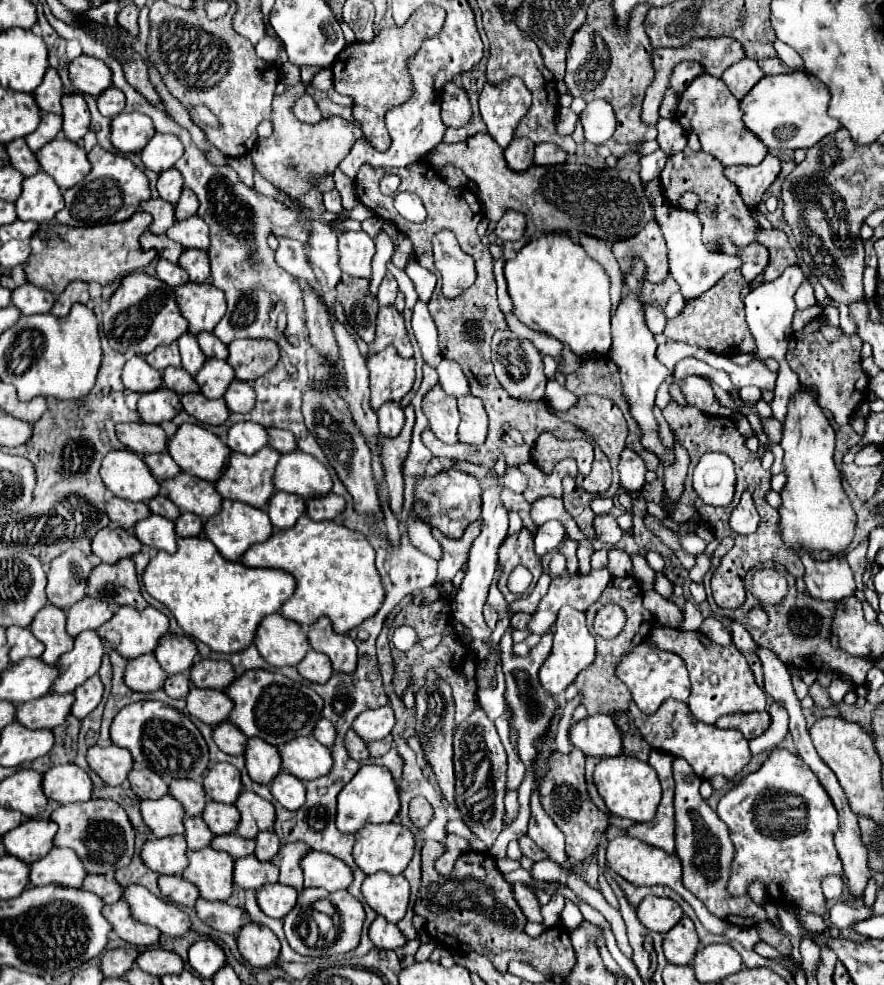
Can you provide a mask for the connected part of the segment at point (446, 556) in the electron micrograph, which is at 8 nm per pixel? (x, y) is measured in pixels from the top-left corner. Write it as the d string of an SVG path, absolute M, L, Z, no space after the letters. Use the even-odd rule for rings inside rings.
M475 521L471 523L467 529L465 529L465 535L455 541L455 539L447 539L445 535L439 533L439 529L431 529L435 539L441 543L443 547L443 555L439 559L439 575L437 575L437 583L445 583L445 581L451 581L455 577L455 573L463 567L465 563L465 557L467 557L467 551L475 539L475 535L479 535L479 527L481 523Z

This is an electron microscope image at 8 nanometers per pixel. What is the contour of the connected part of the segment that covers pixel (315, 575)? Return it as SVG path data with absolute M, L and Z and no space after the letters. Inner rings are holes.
M301 515L291 529L275 531L265 543L253 545L241 557L241 563L249 567L285 569L295 577L297 589L285 607L281 607L281 615L301 625L329 617L335 633L347 633L373 617L385 599L381 575L375 565L375 549L363 533L351 531L335 521L313 521Z

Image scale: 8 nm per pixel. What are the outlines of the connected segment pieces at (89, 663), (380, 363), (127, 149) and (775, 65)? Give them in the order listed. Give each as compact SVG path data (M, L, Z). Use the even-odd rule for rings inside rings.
M85 631L75 637L75 647L61 655L57 665L61 667L61 677L53 683L53 691L71 693L77 685L85 683L101 667L101 657L105 653L103 639L97 631Z
M395 347L367 359L371 373L371 407L377 411L385 401L401 401L413 387L415 381L415 359L397 355Z
M119 113L111 123L111 143L121 153L139 153L153 135L153 121L143 113Z
M779 57L773 59L761 59L759 67L765 71L765 75L777 75L777 73L791 73L793 69L787 67Z

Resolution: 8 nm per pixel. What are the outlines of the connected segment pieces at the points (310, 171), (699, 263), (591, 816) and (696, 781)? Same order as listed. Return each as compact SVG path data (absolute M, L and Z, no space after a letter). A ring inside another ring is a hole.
M293 83L283 95L273 101L273 135L267 139L257 139L257 147L253 147L251 151L255 169L275 187L287 191L291 197L297 197L311 187L309 177L333 173L337 163L351 151L353 143L357 143L357 139L365 139L361 127L355 127L353 123L337 115L327 117L317 125L307 125L295 119L289 107L301 93L303 85Z
M653 179L645 187L645 195L655 211L655 221L659 223L667 247L669 247L669 273L677 281L681 295L691 301L703 295L707 289L711 289L727 271L739 269L741 261L737 257L725 257L725 255L713 255L709 249L705 249L701 241L701 221L695 217L695 213L679 209L679 207L669 207L669 201L661 195L661 181Z
M571 747L571 753L553 751L547 759L547 771L541 781L541 797L543 797L543 809L547 815L555 821L555 825L565 833L565 853L571 861L585 861L591 857L605 833L605 829L613 823L623 829L629 827L629 821L625 819L609 819L605 813L601 813L595 803L589 797L587 785L585 785L585 753L577 747Z
M681 757L673 761L673 775L675 775L675 811L677 811L675 813L675 823L677 823L675 853L683 863L683 885L693 895L697 895L713 915L717 915L729 925L747 929L747 927L755 927L757 923L765 923L767 917L761 905L757 905L751 897L733 897L727 891L729 867L733 863L735 847L729 837L727 825L715 815L715 811L699 795L701 779Z

